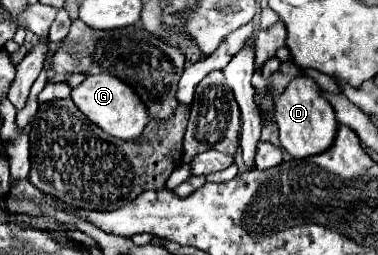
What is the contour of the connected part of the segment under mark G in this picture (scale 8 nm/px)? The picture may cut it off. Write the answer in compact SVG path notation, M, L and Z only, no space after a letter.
M108 73L88 75L78 87L72 89L70 99L94 125L118 139L136 139L150 121L148 111L144 103L138 99L138 95L134 95L134 91L124 81L118 81L114 75Z

